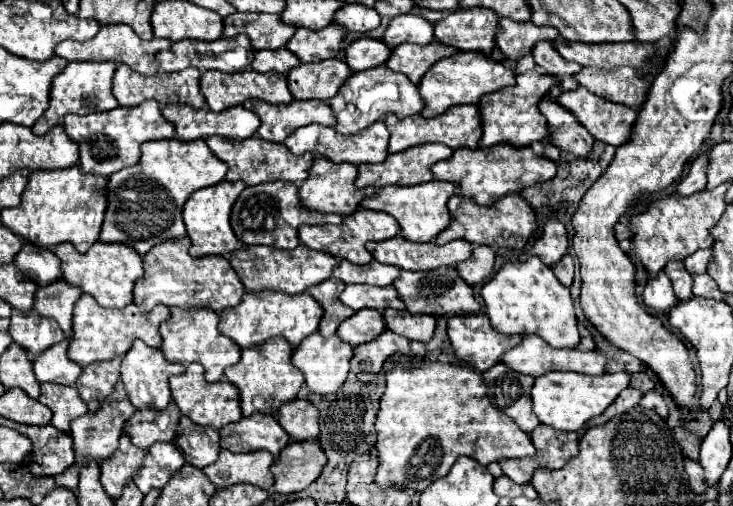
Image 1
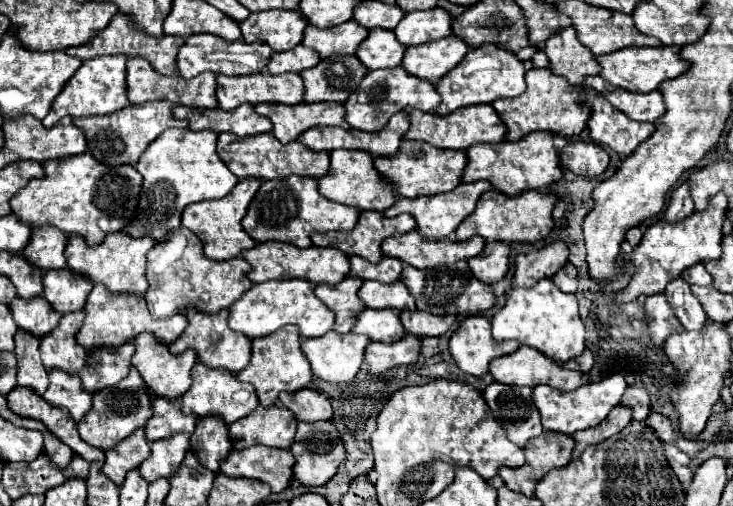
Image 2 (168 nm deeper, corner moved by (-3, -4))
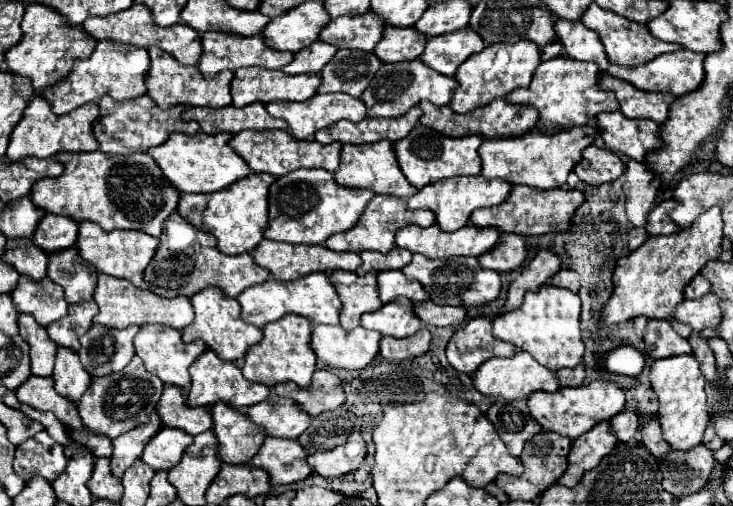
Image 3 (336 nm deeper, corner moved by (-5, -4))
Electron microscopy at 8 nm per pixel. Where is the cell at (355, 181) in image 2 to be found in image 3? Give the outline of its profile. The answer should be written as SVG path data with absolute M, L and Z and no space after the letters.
M380 140L376 144L344 144L342 154L340 154L340 168L336 170L336 182L346 188L368 188L376 194L390 194L398 198L408 198L418 192L412 184L408 184L406 176L402 174L396 152L394 152L394 142L392 140Z

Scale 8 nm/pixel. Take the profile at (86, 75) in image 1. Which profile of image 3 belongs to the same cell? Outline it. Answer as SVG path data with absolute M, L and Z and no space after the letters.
M104 40L104 42L98 42L90 58L74 62L70 76L66 76L64 80L52 86L46 86L42 90L42 96L52 104L52 110L56 114L68 114L74 108L84 106L86 102L100 100L104 94L112 96L114 100L130 100L148 92L146 88L148 70L150 70L150 56L146 48Z

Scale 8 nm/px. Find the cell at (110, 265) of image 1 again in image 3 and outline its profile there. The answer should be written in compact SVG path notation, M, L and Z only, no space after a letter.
M90 220L80 222L80 232L78 232L78 248L80 248L80 258L96 266L98 272L130 280L134 286L142 288L142 276L144 268L152 260L156 248L158 248L158 238L152 238L146 232L136 232L136 230L114 230L114 232L104 232L100 226L96 226Z

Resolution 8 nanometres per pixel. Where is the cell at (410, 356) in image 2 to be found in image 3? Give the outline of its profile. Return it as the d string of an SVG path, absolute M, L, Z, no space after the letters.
M420 328L416 334L412 334L408 338L386 336L380 340L380 358L400 362L400 360L422 356L428 352L430 340L432 340L432 334L426 328Z

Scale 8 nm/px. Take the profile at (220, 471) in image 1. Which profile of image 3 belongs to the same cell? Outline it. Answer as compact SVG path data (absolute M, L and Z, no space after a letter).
M268 438L250 464L264 468L270 474L272 486L282 486L300 482L312 474L312 466L306 458L308 452L298 444L298 440Z

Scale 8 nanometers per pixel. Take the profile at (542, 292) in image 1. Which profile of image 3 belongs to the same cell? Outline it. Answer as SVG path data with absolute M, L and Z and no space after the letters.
M550 284L540 288L540 292L526 292L518 310L494 318L494 338L528 352L548 370L556 372L560 368L574 368L582 362L584 354L584 342L580 338L580 296L552 288Z

